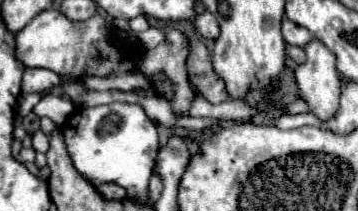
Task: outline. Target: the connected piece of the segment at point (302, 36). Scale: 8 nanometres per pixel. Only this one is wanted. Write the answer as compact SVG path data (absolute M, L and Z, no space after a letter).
M283 19L283 27L281 27L283 39L287 41L287 45L297 45L297 47L305 47L313 37L307 29L303 29L301 25L295 25L291 19Z

